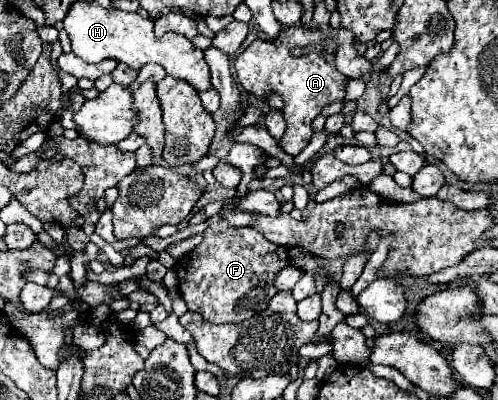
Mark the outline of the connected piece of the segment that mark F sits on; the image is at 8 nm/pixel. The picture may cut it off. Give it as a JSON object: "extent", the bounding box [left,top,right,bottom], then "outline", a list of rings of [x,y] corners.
{"extent":[175,222,289,324],"outline":[[[223,222],[211,224],[205,234],[203,242],[193,248],[187,256],[175,262],[175,274],[177,274],[177,290],[187,302],[187,308],[191,312],[199,312],[207,322],[211,324],[225,324],[225,322],[243,322],[251,318],[255,312],[261,312],[269,306],[269,300],[275,296],[275,276],[283,266],[289,264],[289,252],[285,246],[275,246],[263,238],[255,228],[239,228],[239,226],[227,226]]]}

